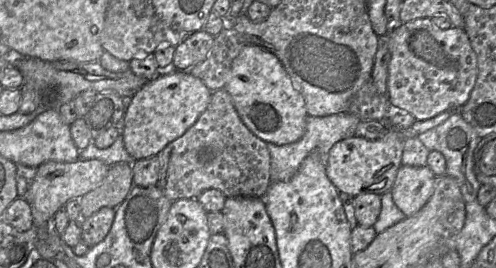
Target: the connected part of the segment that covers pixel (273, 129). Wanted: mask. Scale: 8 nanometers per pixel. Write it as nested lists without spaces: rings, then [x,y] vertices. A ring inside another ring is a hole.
[[[244,44],[231,64],[224,89],[231,96],[241,121],[259,139],[286,145],[303,136],[308,115],[305,102],[273,53],[254,44]]]

